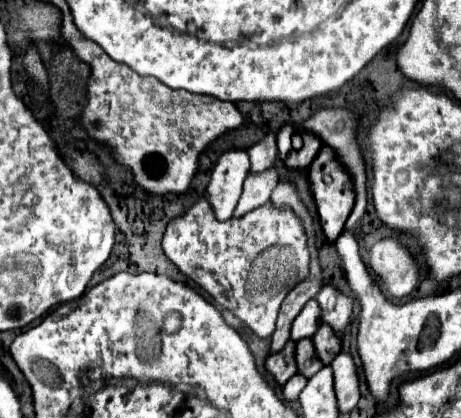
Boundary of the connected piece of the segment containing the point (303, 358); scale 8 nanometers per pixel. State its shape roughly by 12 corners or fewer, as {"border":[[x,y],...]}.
{"border":[[312,338],[296,344],[298,372],[314,376],[324,364]]}

